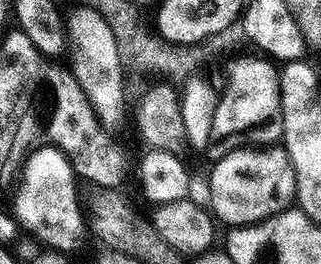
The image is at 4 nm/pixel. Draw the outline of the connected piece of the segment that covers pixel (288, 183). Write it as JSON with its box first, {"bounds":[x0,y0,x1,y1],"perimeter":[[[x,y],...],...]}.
{"bounds":[208,145,296,227],"perimeter":[[[281,145],[234,149],[210,167],[212,168],[208,173],[208,180],[214,183],[214,200],[208,204],[208,209],[214,218],[222,214],[218,219],[219,223],[230,218],[227,227],[251,226],[253,223],[250,218],[263,222],[265,219],[262,214],[271,218],[270,210],[275,210],[277,214],[281,211],[278,206],[285,210],[282,202],[288,202],[286,198],[295,201],[296,172],[293,171],[292,160]]]}

